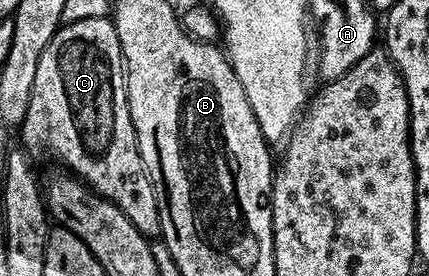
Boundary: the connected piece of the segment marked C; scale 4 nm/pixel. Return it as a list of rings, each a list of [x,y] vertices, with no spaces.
[[[109,18],[81,19],[58,28],[48,41],[48,49],[40,53],[40,65],[36,65],[36,81],[32,85],[32,101],[28,101],[28,113],[20,128],[20,139],[30,149],[47,147],[67,163],[69,170],[81,179],[91,191],[103,195],[115,203],[147,237],[154,237],[162,230],[158,198],[144,161],[140,157],[138,138],[132,125],[130,106],[126,100],[126,72],[122,62],[122,50],[118,34]]]

